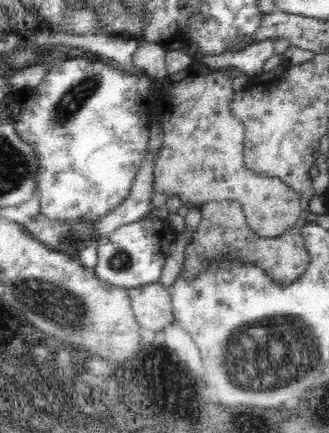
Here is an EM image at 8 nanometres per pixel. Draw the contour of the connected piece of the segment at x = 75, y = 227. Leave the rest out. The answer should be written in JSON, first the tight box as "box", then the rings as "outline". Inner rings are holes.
{"box":[22,212,100,259],"outline":[[[41,212],[33,223],[22,225],[24,231],[32,233],[32,237],[45,244],[48,249],[62,252],[68,257],[78,259],[78,249],[91,244],[100,246],[100,238],[93,238],[93,226],[99,220],[56,220],[46,218]]]}

